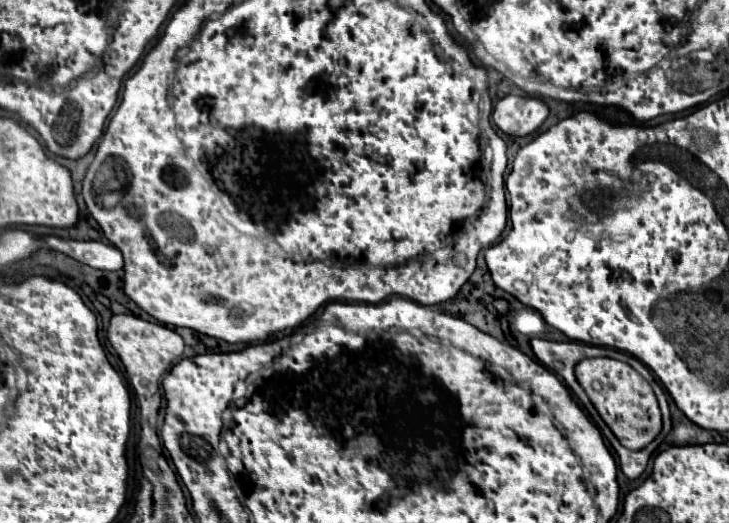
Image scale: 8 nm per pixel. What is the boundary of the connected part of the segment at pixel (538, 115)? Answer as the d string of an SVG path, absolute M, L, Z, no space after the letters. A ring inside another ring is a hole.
M507 94L495 104L491 118L505 134L527 136L545 122L547 114L549 108L543 100L533 96Z

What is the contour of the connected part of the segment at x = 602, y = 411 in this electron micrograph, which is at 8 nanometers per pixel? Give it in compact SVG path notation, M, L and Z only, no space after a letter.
M585 358L575 366L575 378L593 402L603 422L627 450L645 448L661 430L661 410L647 380L631 366L613 358Z

